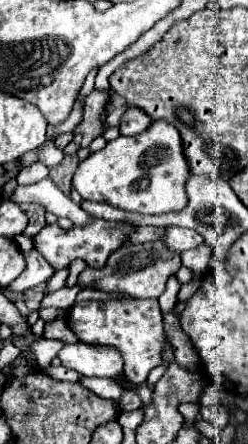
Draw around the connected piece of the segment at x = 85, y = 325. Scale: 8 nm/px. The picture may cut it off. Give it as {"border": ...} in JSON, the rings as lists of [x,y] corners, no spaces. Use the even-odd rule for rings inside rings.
{"border":[[[112,299],[112,301],[82,301],[66,315],[68,327],[84,343],[108,345],[120,351],[124,359],[124,375],[132,383],[144,383],[150,369],[162,363],[160,351],[164,347],[164,325],[158,299]]]}

